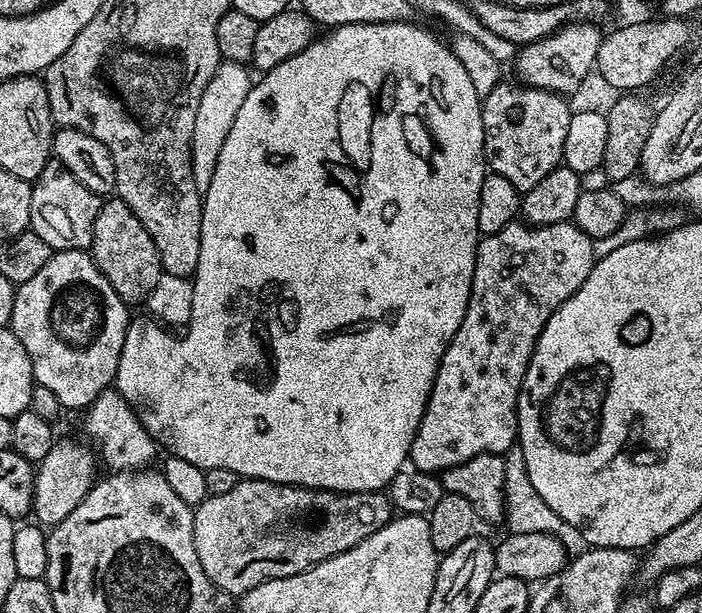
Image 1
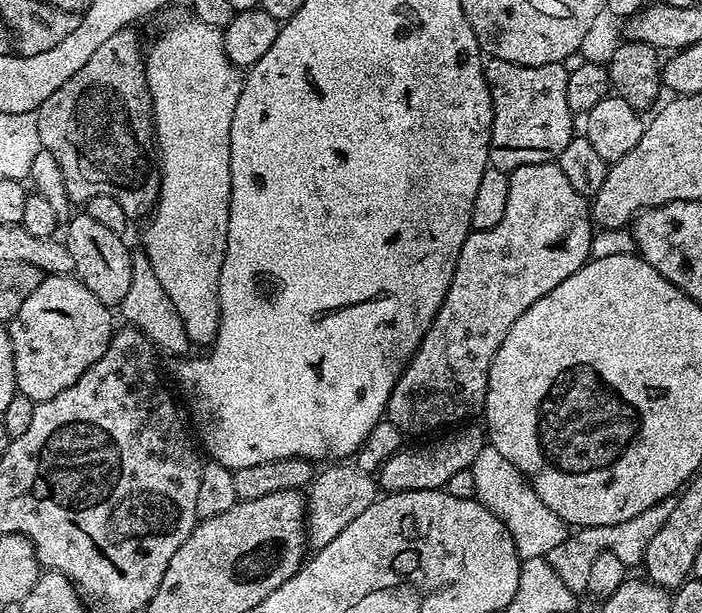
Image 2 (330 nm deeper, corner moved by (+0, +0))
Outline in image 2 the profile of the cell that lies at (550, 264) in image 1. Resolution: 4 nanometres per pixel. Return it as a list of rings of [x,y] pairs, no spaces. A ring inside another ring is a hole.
[[[559,163],[513,168],[508,172],[508,185],[510,194],[506,194],[506,214],[502,214],[502,222],[498,222],[498,226],[490,226],[490,230],[469,231],[466,242],[462,242],[452,281],[444,292],[438,314],[390,394],[386,418],[398,426],[401,433],[428,432],[447,424],[459,425],[472,418],[467,416],[475,412],[477,415],[486,398],[490,362],[494,362],[494,354],[498,354],[498,346],[502,346],[502,338],[506,338],[510,326],[514,326],[514,322],[518,322],[521,314],[530,310],[538,298],[550,294],[558,282],[566,282],[570,274],[590,259],[594,235],[590,204],[574,190],[574,186],[570,186]]]

